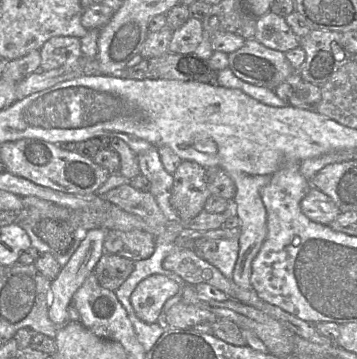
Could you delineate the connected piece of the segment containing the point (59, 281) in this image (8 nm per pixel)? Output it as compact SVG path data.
M103 228L87 230L77 250L51 282L49 317L57 327L71 322L68 306L76 291L94 271L97 262L104 254L106 234L107 230Z

